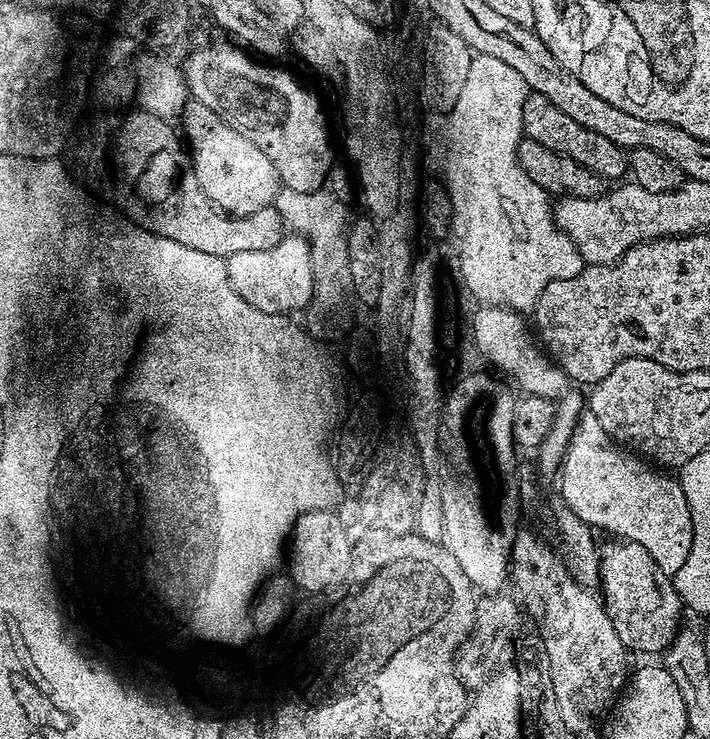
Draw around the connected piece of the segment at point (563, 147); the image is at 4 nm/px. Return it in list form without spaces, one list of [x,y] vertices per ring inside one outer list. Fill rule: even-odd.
[[[532,92],[524,103],[524,131],[531,139],[559,152],[561,156],[574,158],[576,162],[591,169],[592,172],[599,173],[605,181],[611,182],[616,179],[619,181],[629,175],[628,152],[625,149],[610,142],[610,138],[602,138],[602,134],[582,126],[582,122],[574,122],[570,114],[558,110],[558,106],[541,92]]]

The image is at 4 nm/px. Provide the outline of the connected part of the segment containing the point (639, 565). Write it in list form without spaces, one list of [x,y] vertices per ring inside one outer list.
[[[612,538],[603,545],[600,557],[600,583],[599,587],[604,588],[602,599],[606,614],[610,614],[610,622],[614,622],[614,630],[618,633],[618,638],[622,638],[622,646],[625,650],[631,649],[636,652],[656,652],[663,653],[664,649],[672,645],[672,640],[682,627],[680,612],[682,605],[680,595],[676,589],[673,577],[654,562],[650,550],[646,546],[638,546],[636,540],[622,540]]]

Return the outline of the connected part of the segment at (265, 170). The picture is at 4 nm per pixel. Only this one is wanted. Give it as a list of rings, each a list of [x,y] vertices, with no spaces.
[[[189,99],[184,106],[182,136],[192,157],[192,173],[198,178],[198,186],[207,194],[217,209],[230,216],[249,216],[269,207],[276,199],[282,185],[274,170],[274,162],[262,154],[250,138],[238,134],[234,126],[222,122],[210,106]]]

